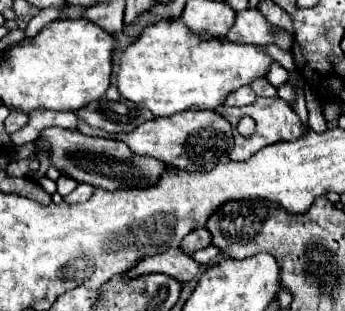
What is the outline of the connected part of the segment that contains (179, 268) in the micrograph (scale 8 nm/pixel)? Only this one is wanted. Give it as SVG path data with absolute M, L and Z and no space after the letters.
M172 248L164 254L156 254L156 256L148 256L148 258L140 260L140 264L130 268L126 272L126 276L138 278L138 276L160 272L160 274L176 278L178 282L190 282L200 274L200 270L202 270L202 266L198 262L194 262L190 254L182 254L180 248Z

